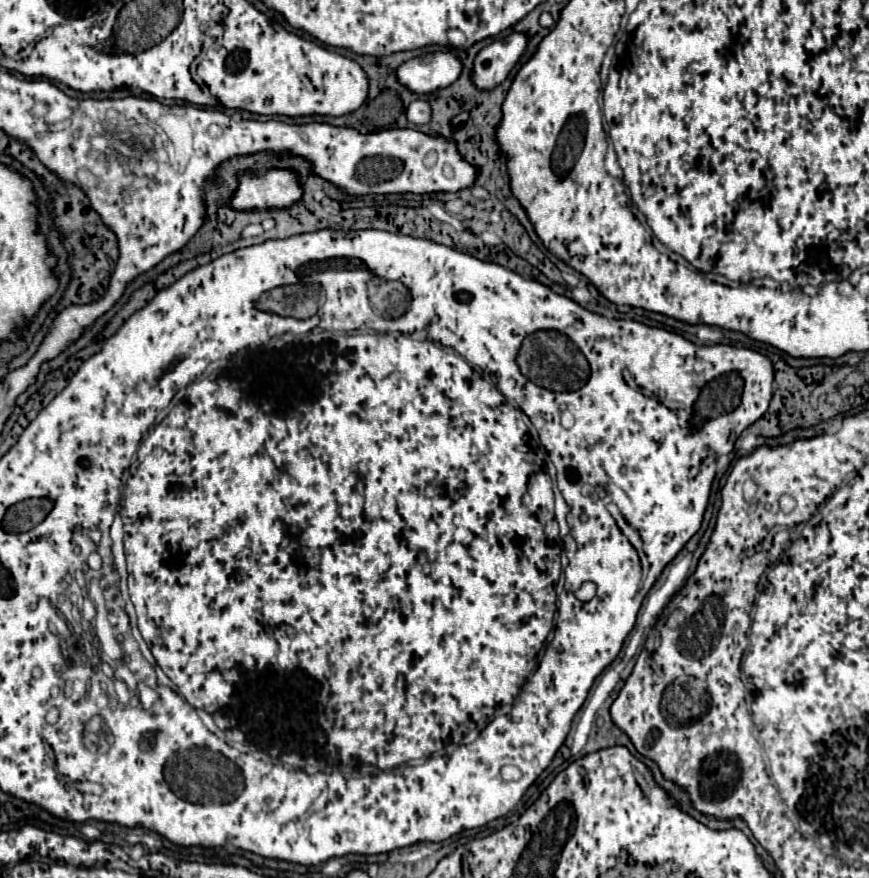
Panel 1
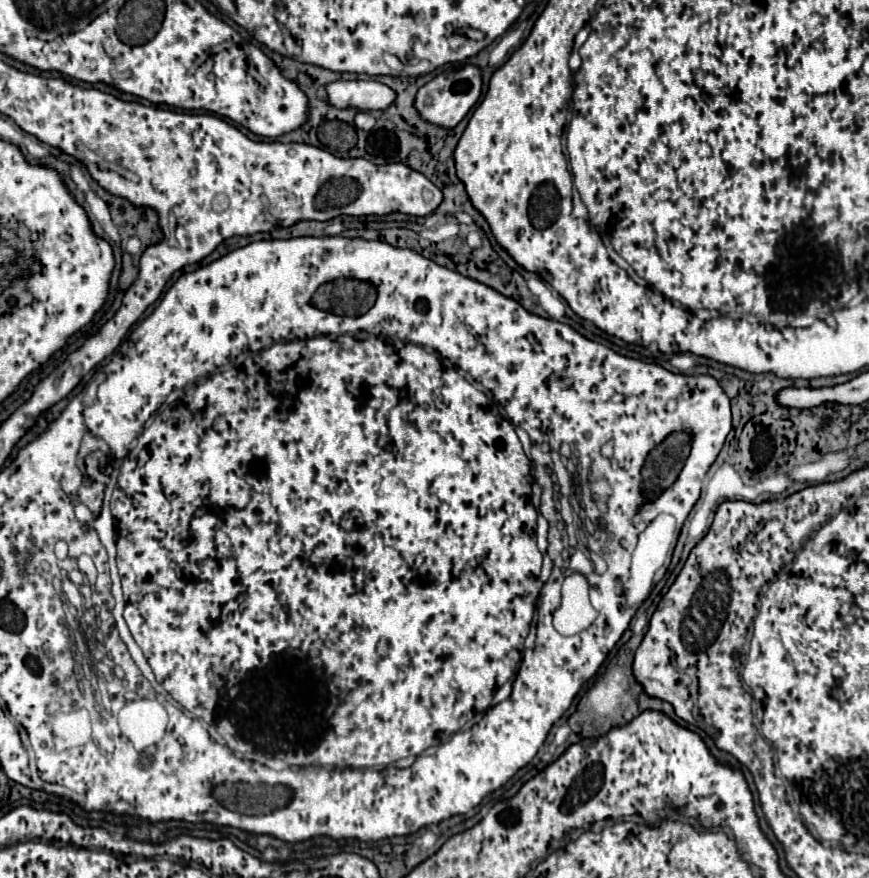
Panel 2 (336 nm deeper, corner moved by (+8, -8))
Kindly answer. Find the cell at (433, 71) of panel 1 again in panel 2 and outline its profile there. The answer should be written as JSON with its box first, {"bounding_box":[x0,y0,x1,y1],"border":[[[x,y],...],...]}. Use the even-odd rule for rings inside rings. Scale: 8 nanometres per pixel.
{"bounding_box":[324,79,396,111],"border":[[[372,79],[334,81],[328,83],[324,89],[326,89],[326,103],[336,109],[352,107],[358,111],[378,111],[386,109],[396,99],[396,93],[390,87]]]}

